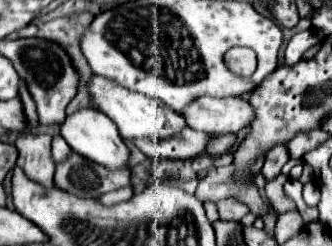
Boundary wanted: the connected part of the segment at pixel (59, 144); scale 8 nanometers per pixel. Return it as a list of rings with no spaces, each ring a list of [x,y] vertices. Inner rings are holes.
[[[56,135],[54,139],[52,139],[52,161],[58,165],[58,163],[62,163],[62,161],[66,161],[68,157],[70,157],[70,145],[60,137],[60,135]]]

